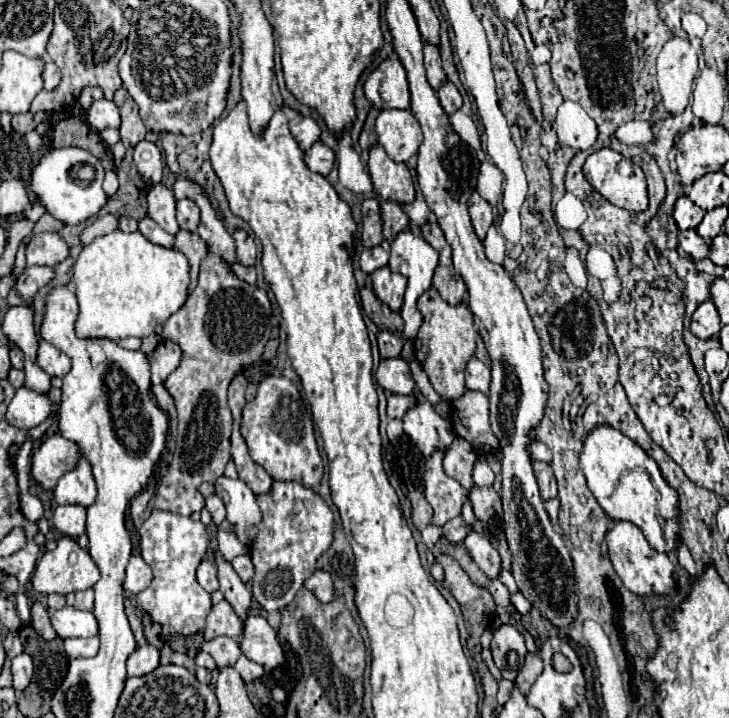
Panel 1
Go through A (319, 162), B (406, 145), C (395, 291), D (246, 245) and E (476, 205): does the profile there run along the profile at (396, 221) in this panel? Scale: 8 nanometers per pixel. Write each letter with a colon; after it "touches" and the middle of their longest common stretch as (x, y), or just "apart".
A: apart
B: apart
C: apart
D: apart
E: apart

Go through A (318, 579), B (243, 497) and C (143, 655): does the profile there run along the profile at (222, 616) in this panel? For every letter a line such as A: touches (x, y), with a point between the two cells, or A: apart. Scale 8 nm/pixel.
A: apart
B: apart
C: apart

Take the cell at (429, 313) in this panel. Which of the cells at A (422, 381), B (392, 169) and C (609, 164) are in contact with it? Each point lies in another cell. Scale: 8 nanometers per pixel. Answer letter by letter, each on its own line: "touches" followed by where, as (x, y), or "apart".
A: touches (428, 378)
B: apart
C: apart

